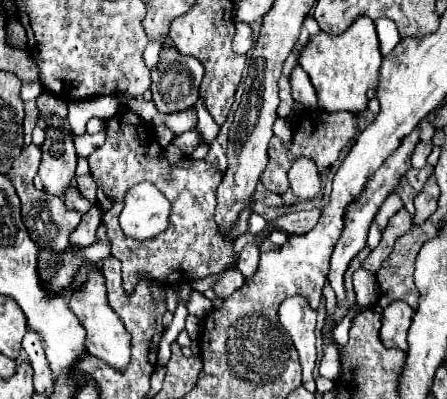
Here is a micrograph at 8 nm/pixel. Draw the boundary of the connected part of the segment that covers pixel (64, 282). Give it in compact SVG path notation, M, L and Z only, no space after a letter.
M100 227L100 241L88 249L80 249L80 251L46 251L40 249L38 253L38 275L42 279L42 285L46 287L48 293L52 295L60 295L62 291L70 289L70 283L74 279L74 275L78 273L80 265L84 261L92 261L92 263L102 263L104 259L108 259L110 253L110 241L106 237L104 227Z

